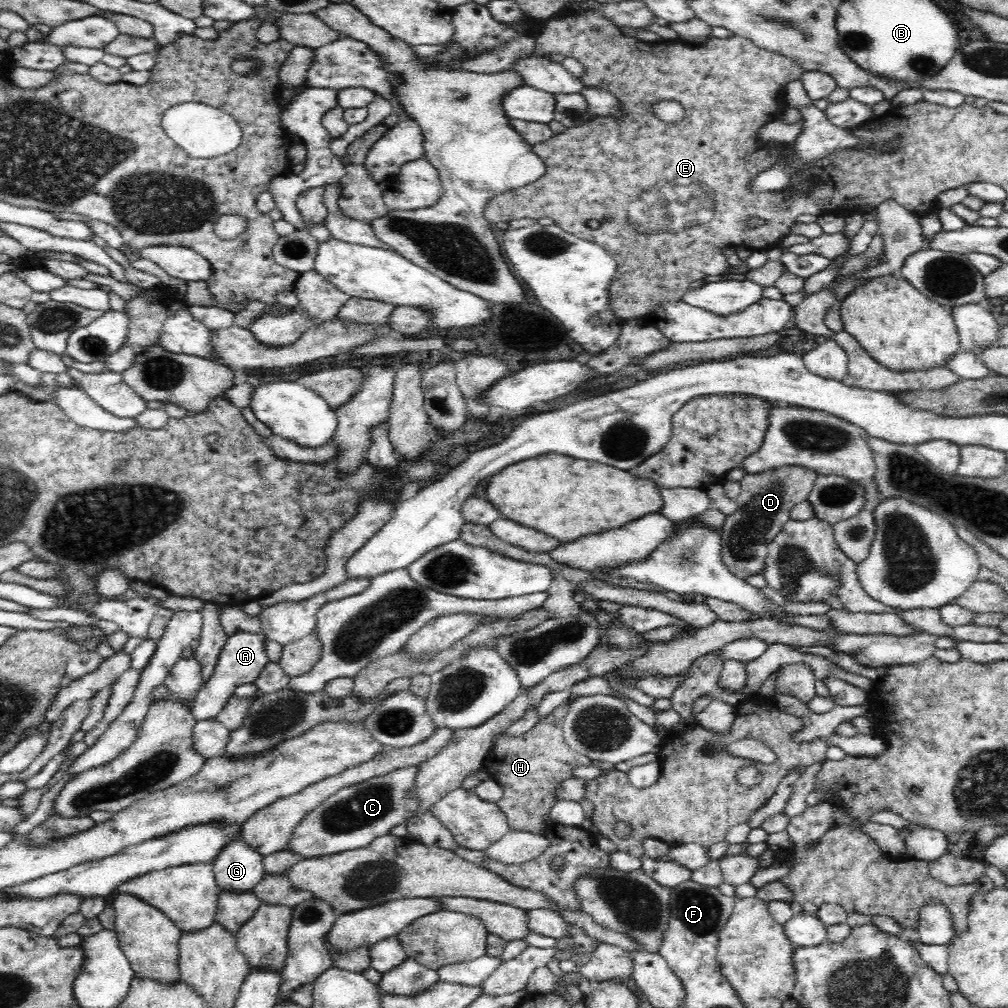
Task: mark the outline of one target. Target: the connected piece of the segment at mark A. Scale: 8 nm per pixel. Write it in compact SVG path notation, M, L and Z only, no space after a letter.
M240 632L228 637L220 656L214 674L208 678L200 690L195 694L191 706L191 713L196 720L210 720L216 718L224 705L234 698L234 690L240 684L253 683L269 662L266 654L267 637L262 632Z

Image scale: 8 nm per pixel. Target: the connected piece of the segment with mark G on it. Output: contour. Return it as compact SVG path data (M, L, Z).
M240 834L222 848L214 862L214 875L219 890L248 892L254 890L265 876L263 858L250 848Z

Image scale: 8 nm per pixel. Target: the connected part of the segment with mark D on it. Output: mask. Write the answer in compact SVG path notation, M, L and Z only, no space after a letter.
M780 466L758 474L744 475L740 480L742 492L735 500L738 507L726 517L721 528L721 559L724 566L740 579L760 574L768 556L768 544L771 544L783 526L791 519L791 510L796 504L808 500L812 492L817 472L803 466Z

